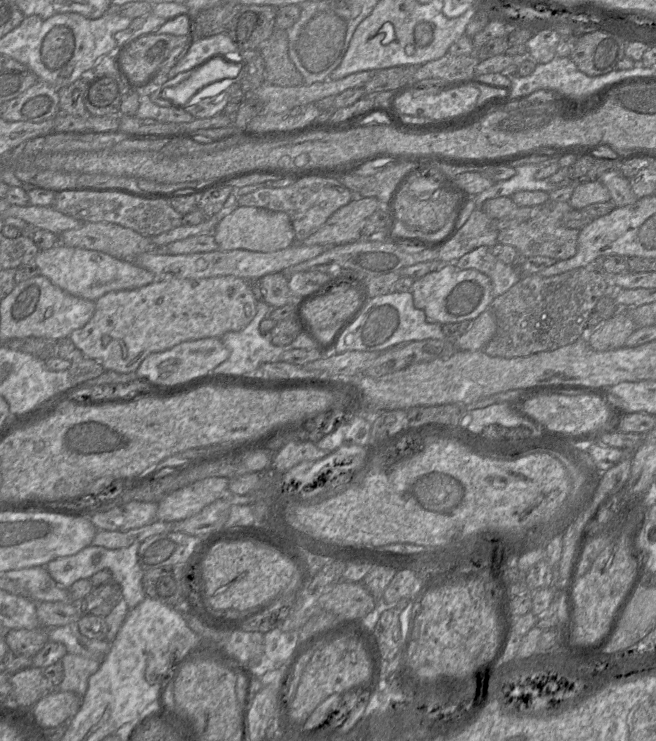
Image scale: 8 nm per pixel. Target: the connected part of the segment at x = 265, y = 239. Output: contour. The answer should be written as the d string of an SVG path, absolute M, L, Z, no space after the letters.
M236 206L230 214L218 222L213 236L218 244L218 250L274 252L285 249L295 242L295 232L286 213L249 206Z

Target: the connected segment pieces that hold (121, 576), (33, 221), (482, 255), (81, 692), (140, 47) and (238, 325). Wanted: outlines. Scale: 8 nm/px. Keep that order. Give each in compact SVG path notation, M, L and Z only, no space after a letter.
M134 542L132 545L120 549L89 545L74 555L55 558L45 567L53 580L66 589L80 579L90 579L95 573L103 569L110 570L112 579L121 586L122 598L125 599L130 610L146 598L143 588L144 570L138 561L140 544L141 542Z
M10 205L1 215L3 219L9 216L20 218L34 229L47 230L56 235L60 235L66 230L79 228L83 224L52 206Z
M481 246L463 255L456 262L461 269L475 269L487 275L492 282L492 294L496 298L507 292L521 278L507 265L496 258L489 247Z
M67 653L60 662L63 680L53 691L70 691L83 698L88 689L88 680L98 671L100 662L72 653Z
M153 34L133 43L122 55L123 71L136 83L145 80L172 51L185 45L185 36Z
M236 276L154 281L136 289L104 294L95 301L95 312L90 320L82 328L73 330L68 337L86 357L98 361L105 370L129 373L135 372L153 352L170 349L184 341L221 338L229 331L240 331L253 320L256 312L257 300L249 282Z

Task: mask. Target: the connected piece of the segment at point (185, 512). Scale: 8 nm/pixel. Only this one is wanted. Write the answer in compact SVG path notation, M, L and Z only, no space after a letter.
M207 477L177 489L158 502L156 519L177 522L200 512L206 505L227 495L229 479Z

